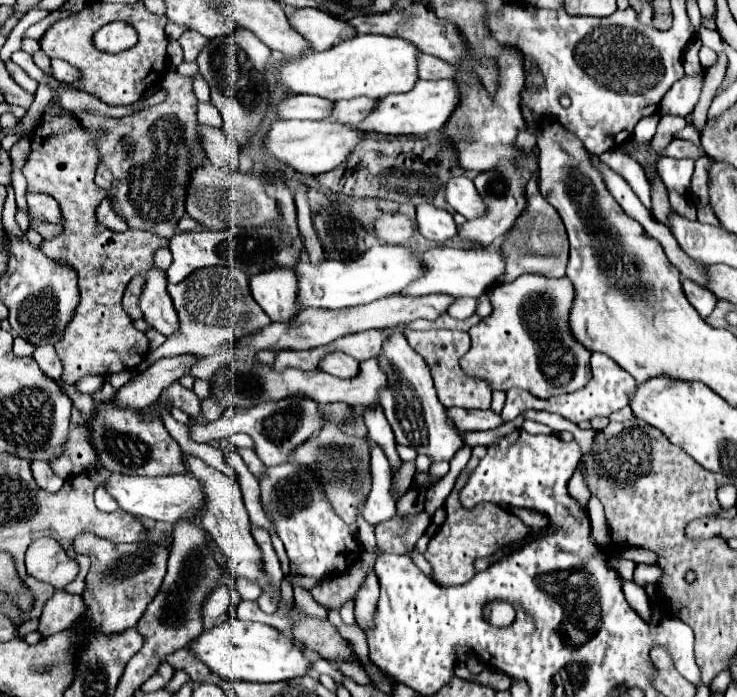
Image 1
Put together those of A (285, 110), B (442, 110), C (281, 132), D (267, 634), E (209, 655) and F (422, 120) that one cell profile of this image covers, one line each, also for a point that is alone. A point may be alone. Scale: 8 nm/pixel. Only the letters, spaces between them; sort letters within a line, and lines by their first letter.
A
B F
C
D E

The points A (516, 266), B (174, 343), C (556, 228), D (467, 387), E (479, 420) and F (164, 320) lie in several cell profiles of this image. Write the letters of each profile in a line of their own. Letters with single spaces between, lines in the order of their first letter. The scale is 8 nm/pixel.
A C
B
D
E
F

